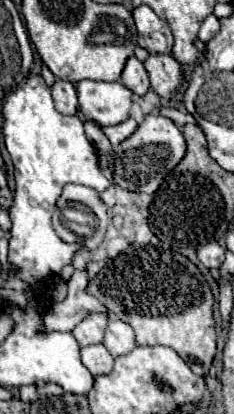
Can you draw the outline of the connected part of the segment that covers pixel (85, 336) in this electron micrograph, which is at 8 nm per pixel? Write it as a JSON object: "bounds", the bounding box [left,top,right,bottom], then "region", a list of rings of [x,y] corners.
{"bounds":[72,313,108,347],"region":[[[92,313],[90,317],[86,317],[82,323],[78,323],[78,325],[72,329],[72,335],[74,335],[76,341],[80,343],[80,347],[100,343],[102,337],[104,337],[106,323],[108,323],[108,317],[106,317],[106,315]]]}

